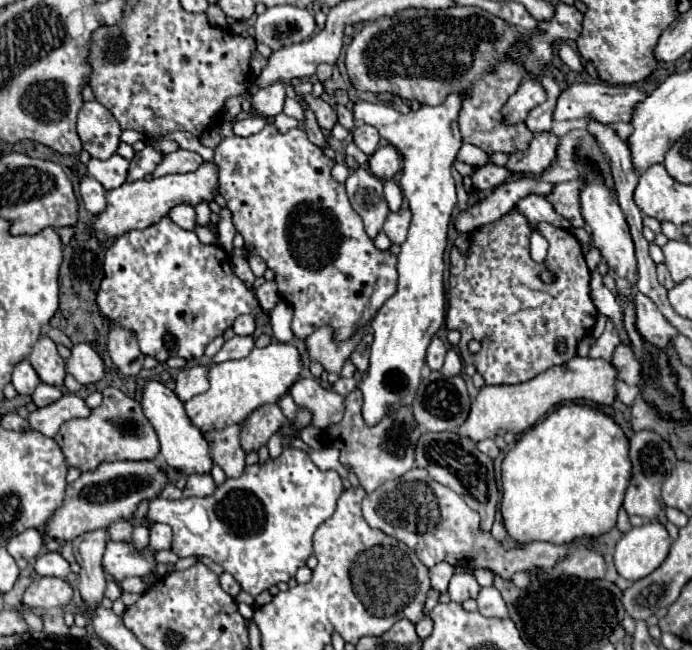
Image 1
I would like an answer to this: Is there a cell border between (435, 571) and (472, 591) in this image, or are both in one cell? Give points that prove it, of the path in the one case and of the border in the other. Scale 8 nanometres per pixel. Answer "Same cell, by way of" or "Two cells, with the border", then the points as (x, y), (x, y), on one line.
Two cells, with the border (447, 592), (450, 580), (458, 570)

